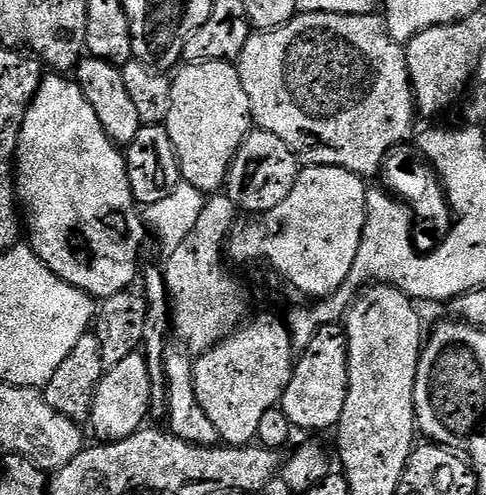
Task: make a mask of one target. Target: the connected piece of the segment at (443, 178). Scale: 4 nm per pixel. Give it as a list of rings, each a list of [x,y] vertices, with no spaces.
[[[417,145],[400,146],[383,162],[382,179],[379,189],[408,214],[407,227],[413,236],[414,252],[429,257],[442,251],[458,227],[458,208],[455,208],[447,176],[434,163],[433,157],[425,157]]]

